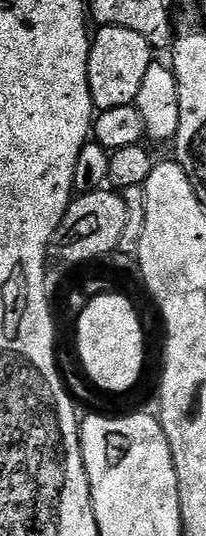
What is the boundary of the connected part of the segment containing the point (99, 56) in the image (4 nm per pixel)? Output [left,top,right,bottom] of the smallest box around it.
[89,26,153,112]

